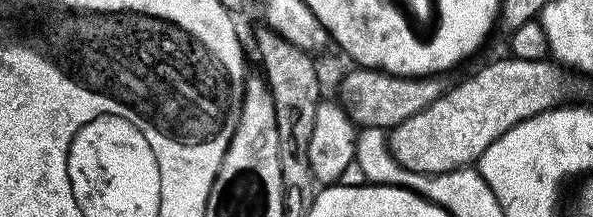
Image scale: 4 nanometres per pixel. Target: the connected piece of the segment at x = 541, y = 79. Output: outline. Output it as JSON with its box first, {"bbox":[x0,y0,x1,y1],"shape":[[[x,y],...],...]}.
{"bbox":[388,59,573,175],"shape":[[[548,59],[519,60],[493,60],[485,64],[470,80],[457,84],[448,89],[445,95],[439,97],[431,106],[411,114],[405,122],[399,122],[394,128],[388,129],[389,153],[403,166],[412,172],[421,172],[424,175],[438,175],[441,172],[453,171],[457,168],[468,168],[476,165],[483,150],[495,142],[495,138],[505,134],[517,123],[539,115],[550,108],[564,105],[573,92],[573,80],[565,76],[566,69],[550,62]]]}

